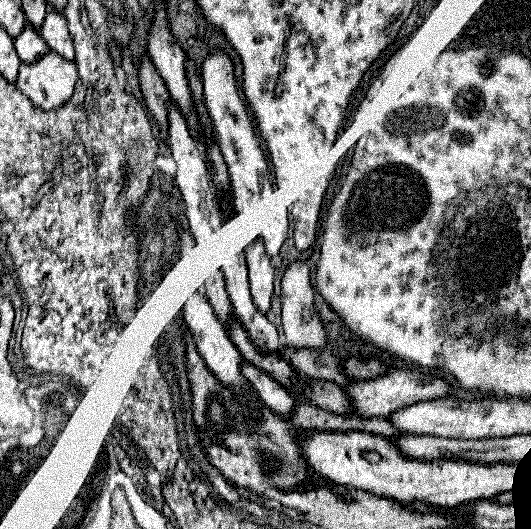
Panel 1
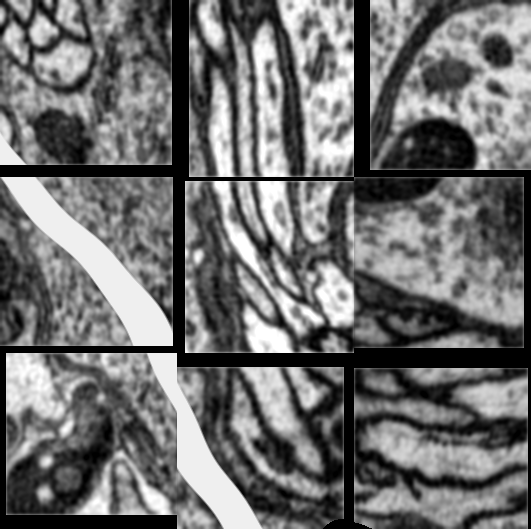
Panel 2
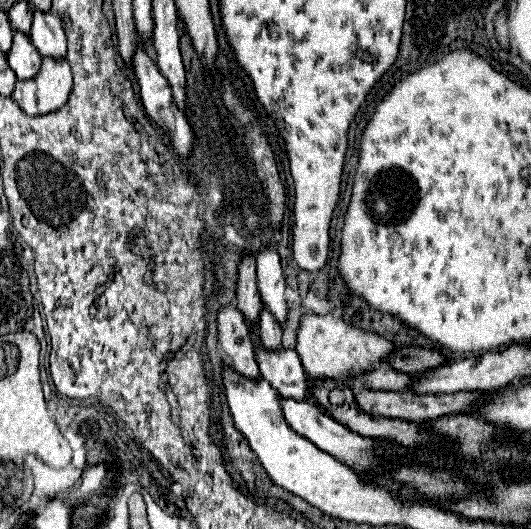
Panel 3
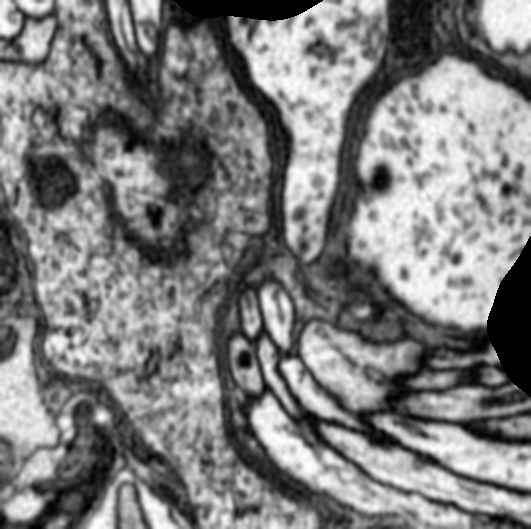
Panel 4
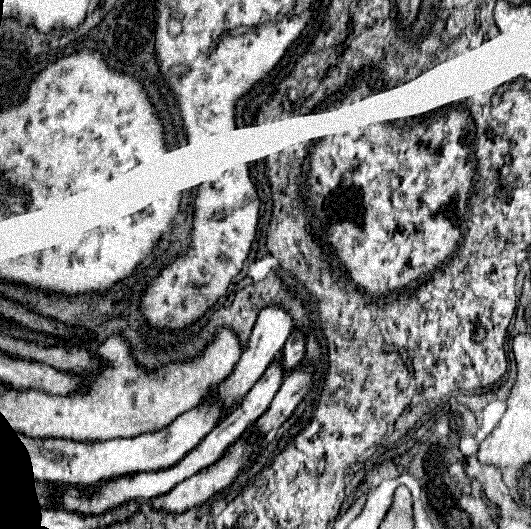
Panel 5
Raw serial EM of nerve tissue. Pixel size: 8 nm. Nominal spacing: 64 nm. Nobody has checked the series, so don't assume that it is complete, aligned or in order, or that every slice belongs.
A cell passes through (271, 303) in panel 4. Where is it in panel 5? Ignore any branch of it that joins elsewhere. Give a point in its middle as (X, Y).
(269, 333)

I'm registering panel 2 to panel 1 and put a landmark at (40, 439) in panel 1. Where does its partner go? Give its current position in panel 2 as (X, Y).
(70, 433)

